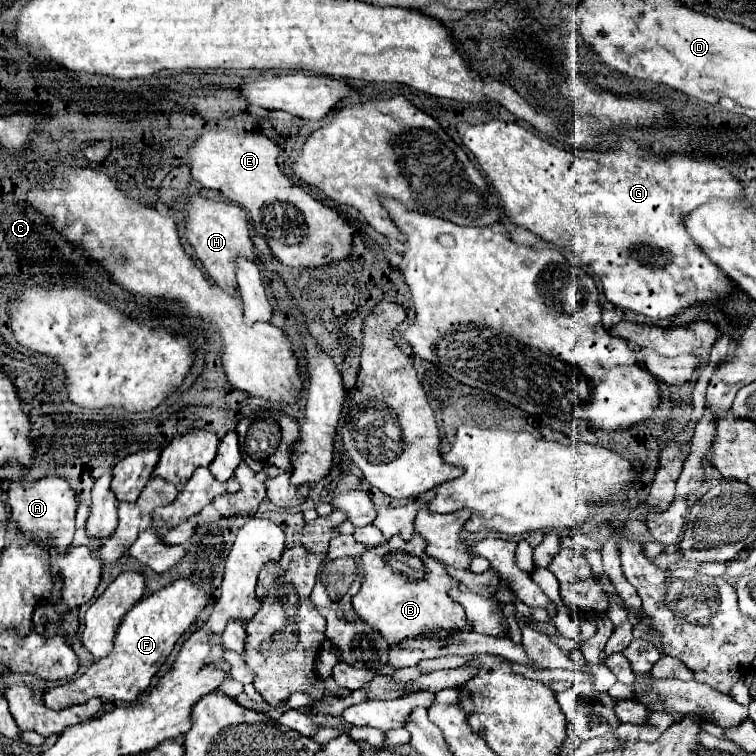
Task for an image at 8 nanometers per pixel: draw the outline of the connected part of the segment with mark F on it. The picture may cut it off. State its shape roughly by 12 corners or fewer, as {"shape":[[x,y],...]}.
{"shape":[[190,580],[142,598],[112,654],[44,694],[50,710],[90,698],[136,702],[200,616]]}

